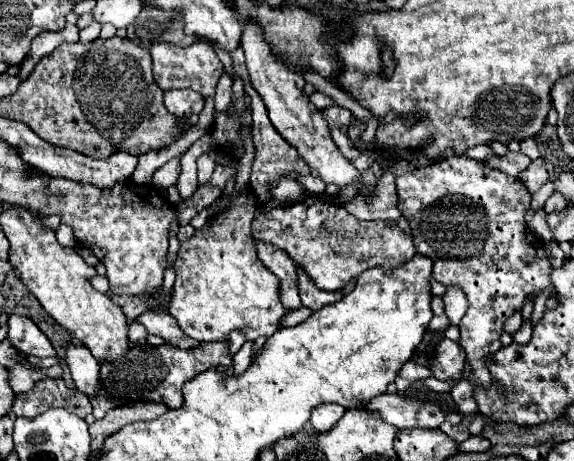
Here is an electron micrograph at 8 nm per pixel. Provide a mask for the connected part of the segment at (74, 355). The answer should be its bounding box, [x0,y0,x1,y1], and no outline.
[66,340,100,396]

